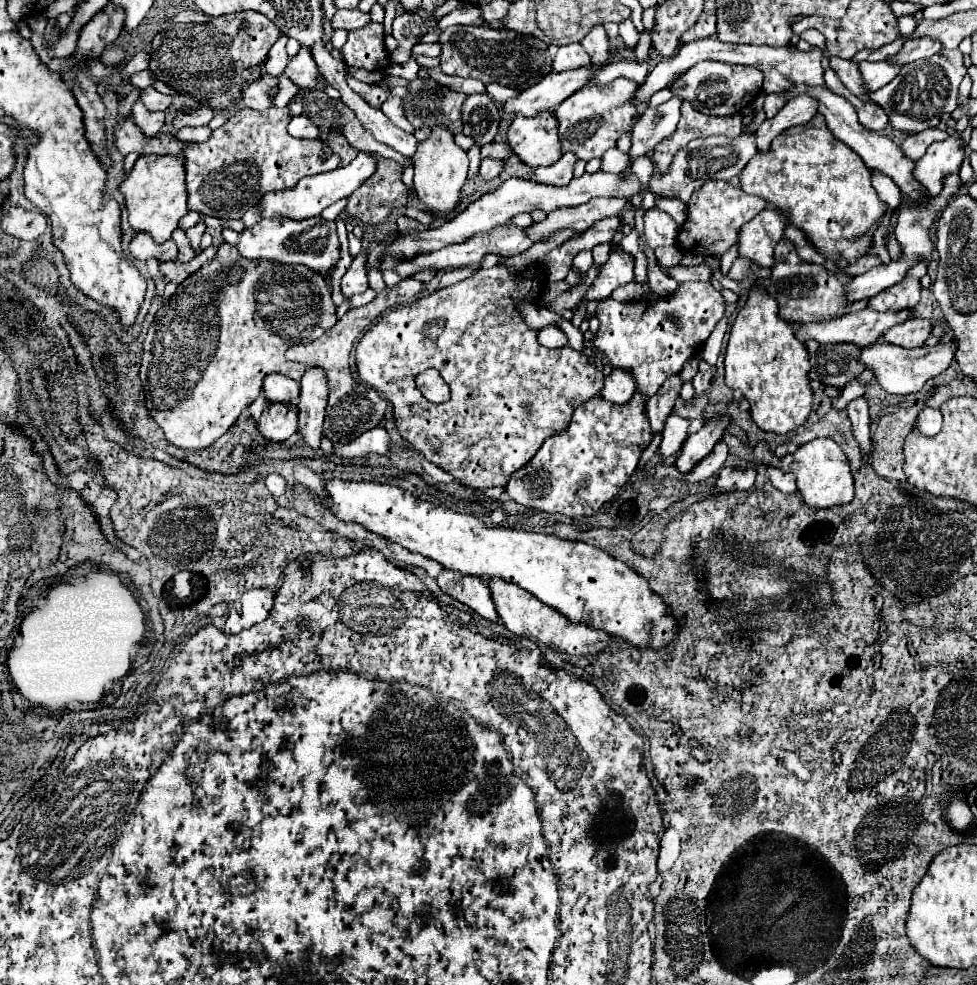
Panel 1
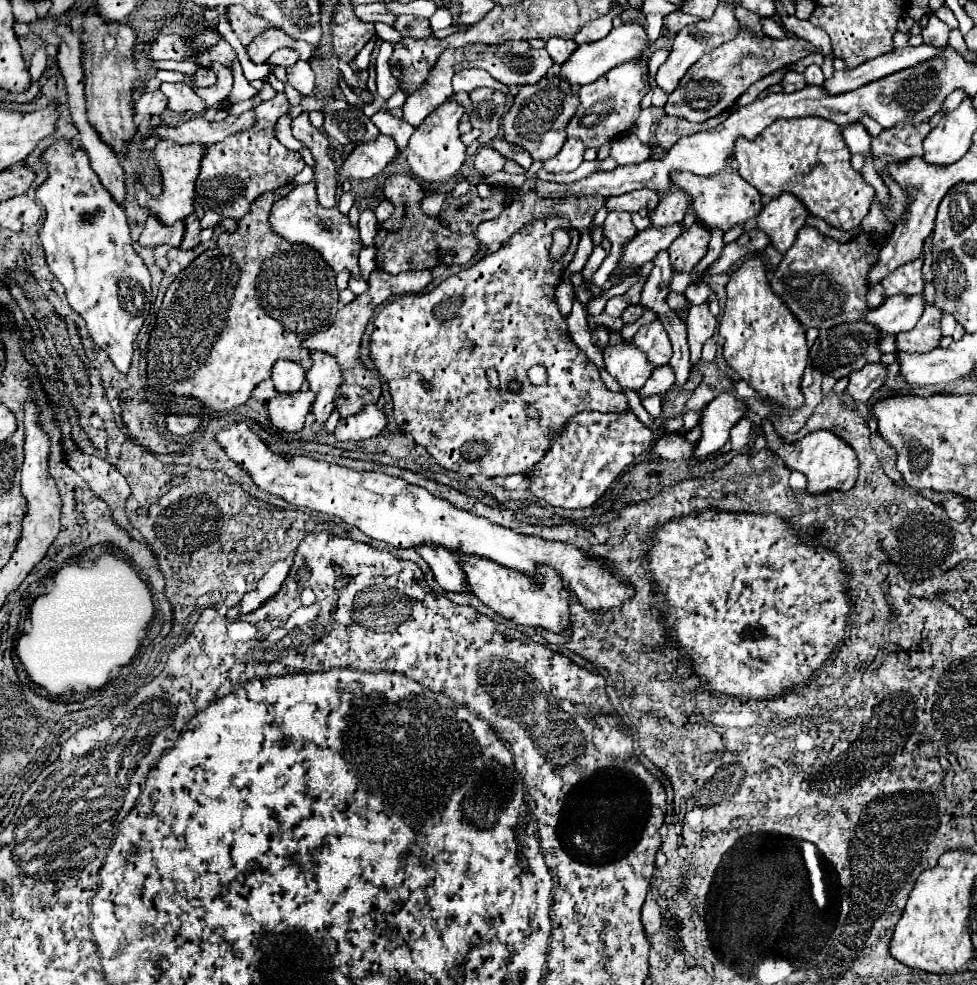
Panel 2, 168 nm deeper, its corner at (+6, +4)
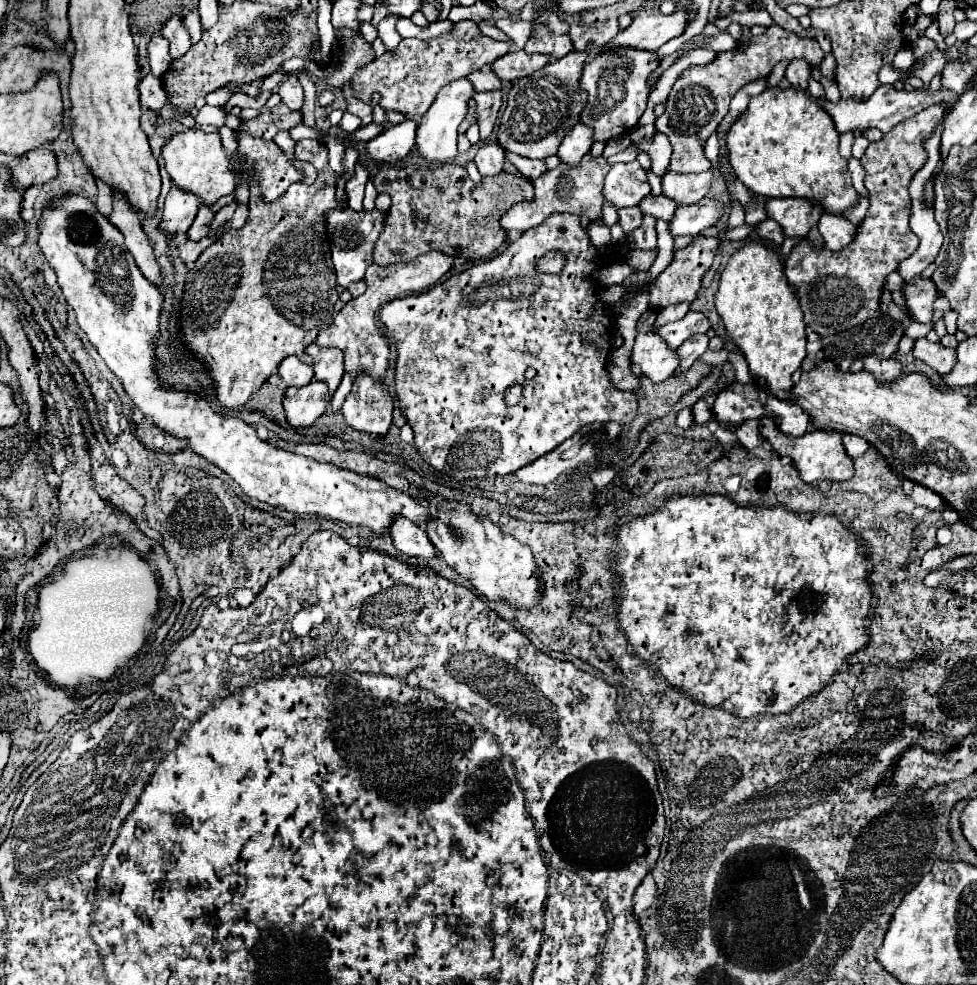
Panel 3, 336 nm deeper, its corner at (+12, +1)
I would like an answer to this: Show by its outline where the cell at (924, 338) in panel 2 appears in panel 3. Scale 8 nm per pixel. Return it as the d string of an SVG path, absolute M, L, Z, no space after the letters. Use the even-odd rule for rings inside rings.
M926 338L914 340L912 354L914 354L914 358L918 358L924 364L938 370L940 374L950 372L950 368L954 366L954 350L948 350L940 342L930 342Z

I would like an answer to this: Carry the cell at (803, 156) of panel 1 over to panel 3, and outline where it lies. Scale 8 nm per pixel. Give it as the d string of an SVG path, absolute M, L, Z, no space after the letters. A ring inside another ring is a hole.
M770 88L750 98L748 110L732 126L726 144L734 172L755 194L766 198L806 198L822 206L824 212L838 216L844 216L848 208L854 208L860 202L860 194L854 190L846 168L846 160L838 154L838 132L834 122L808 92L800 92L796 88L780 92L778 88Z

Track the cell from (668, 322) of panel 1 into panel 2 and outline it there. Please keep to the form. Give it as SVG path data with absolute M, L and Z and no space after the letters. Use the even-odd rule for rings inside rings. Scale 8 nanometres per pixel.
M652 321L648 325L642 325L636 337L632 339L634 345L644 349L648 361L652 361L656 367L666 365L672 357L672 345L670 337L660 321Z

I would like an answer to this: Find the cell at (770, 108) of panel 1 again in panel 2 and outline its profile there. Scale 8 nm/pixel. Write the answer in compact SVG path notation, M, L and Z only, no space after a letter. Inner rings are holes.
M788 71L782 79L782 85L784 85L784 93L794 93L798 89L804 89L806 87L806 79L802 73L796 73L796 71Z

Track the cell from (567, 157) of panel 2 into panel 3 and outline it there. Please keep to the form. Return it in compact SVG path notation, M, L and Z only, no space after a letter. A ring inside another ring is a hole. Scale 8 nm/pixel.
M576 124L562 140L556 156L560 158L562 164L578 164L578 160L582 160L584 154L588 154L592 146L592 130L584 124Z

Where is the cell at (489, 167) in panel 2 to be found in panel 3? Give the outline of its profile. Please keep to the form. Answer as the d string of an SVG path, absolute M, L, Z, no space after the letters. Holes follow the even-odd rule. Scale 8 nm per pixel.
M590 48L586 52L570 52L564 58L548 62L542 70L534 72L532 76L520 78L512 84L512 90L508 92L506 98L506 108L500 114L498 126L500 144L484 144L478 148L474 156L474 162L482 176L494 176L502 172L504 150L534 160L544 160L556 154L562 138L578 122L578 116L586 104L586 92L578 88L578 80L590 56L592 56Z

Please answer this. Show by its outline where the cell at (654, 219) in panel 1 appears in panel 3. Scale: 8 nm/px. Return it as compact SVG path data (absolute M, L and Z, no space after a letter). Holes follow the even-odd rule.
M712 170L702 174L678 174L666 172L662 178L662 194L676 206L690 206L704 198L710 190Z

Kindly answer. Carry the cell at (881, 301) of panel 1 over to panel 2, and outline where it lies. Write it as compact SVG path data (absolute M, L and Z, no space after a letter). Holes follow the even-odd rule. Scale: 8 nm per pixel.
M926 249L918 259L906 263L906 265L900 265L896 271L892 271L882 281L882 285L886 289L886 297L898 295L898 293L908 293L908 295L922 293L924 291L924 279L922 279L924 259L926 259Z

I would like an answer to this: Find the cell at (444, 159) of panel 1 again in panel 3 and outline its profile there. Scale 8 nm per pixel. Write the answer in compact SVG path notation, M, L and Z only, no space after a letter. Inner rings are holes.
M466 78L454 80L454 82L446 84L446 88L442 88L442 92L438 92L434 104L430 106L426 116L422 116L418 130L416 130L416 150L418 150L420 158L424 158L428 162L440 162L440 164L456 158L456 154L458 154L458 148L456 148L458 132L456 130L466 116L468 100L472 98L472 94L474 94L474 88Z

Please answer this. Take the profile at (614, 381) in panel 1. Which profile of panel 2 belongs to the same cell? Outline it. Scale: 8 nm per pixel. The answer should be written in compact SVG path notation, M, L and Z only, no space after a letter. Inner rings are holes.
M628 341L606 347L604 361L608 373L626 391L640 391L654 371L654 365L648 361L644 351L640 351L636 345Z

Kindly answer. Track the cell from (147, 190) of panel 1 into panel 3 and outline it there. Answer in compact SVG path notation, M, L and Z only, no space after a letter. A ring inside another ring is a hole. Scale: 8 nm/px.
M200 128L180 132L172 136L170 142L164 144L162 158L166 164L166 172L172 178L172 184L186 192L196 192L196 196L206 206L212 206L218 198L234 192L236 178L228 168L228 154L222 150L218 132L204 132Z

